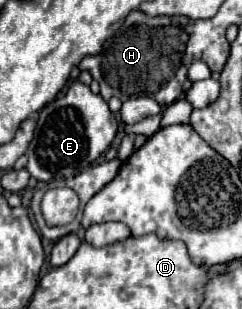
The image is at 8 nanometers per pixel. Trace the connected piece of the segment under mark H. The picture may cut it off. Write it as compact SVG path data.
M129 26L117 32L97 56L87 56L79 68L91 72L91 76L101 84L101 96L105 100L117 96L125 102L137 96L155 96L179 70L187 40L187 32L177 26Z

